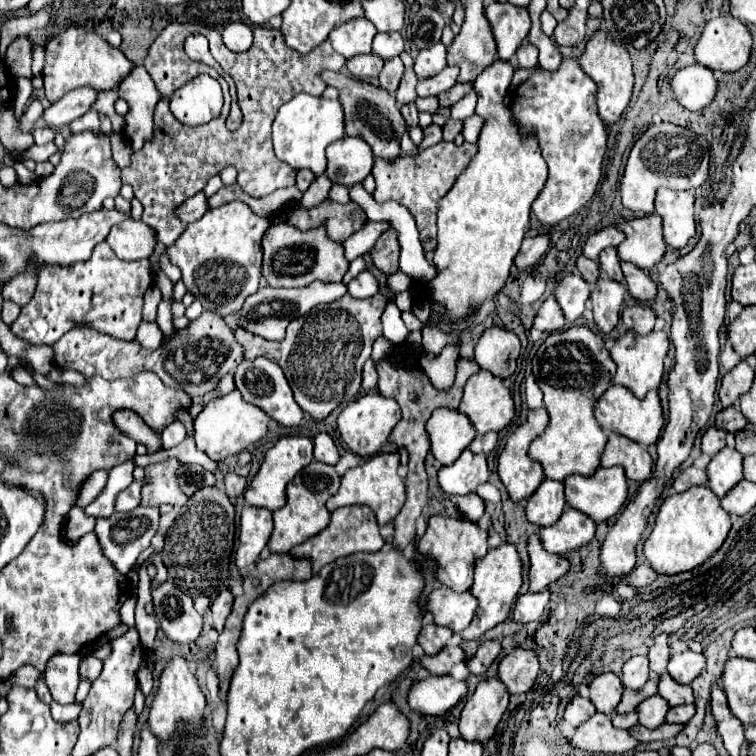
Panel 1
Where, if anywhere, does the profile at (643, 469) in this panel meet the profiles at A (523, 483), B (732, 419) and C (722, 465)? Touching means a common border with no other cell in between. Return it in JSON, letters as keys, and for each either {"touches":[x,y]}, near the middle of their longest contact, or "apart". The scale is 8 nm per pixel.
{"A":"apart","B":"apart","C":"apart"}

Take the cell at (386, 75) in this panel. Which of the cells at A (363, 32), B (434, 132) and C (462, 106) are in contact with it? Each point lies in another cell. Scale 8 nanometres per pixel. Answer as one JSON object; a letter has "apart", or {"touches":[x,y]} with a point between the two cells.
{"A":"apart","B":"apart","C":"apart"}

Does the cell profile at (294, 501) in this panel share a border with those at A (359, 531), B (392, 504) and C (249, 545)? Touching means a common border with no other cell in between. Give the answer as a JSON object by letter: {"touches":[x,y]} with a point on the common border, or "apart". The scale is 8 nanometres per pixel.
{"A":{"touches":[313,535]},"B":{"touches":[332,495]},"C":{"touches":[272,530]}}

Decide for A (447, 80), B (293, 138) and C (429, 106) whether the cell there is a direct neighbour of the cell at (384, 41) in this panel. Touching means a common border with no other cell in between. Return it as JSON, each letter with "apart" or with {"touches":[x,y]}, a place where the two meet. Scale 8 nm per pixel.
{"A":"apart","B":"apart","C":"apart"}

